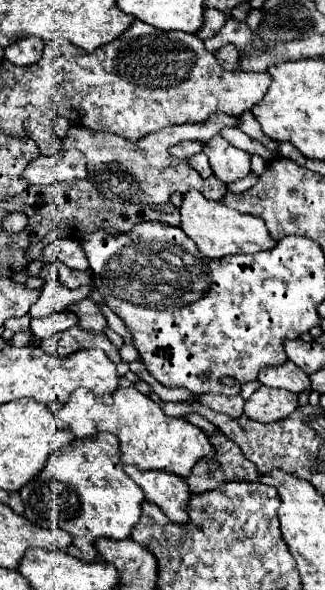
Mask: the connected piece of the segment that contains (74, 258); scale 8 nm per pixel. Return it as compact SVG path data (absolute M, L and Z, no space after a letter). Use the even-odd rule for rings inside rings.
M56 239L48 247L44 247L42 257L38 261L62 261L70 269L86 271L86 255L82 253L82 247L74 239Z

